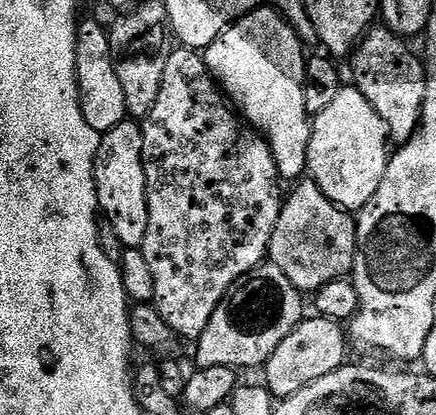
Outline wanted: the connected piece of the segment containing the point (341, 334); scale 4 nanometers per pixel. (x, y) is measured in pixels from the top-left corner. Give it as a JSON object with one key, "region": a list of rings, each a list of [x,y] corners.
{"region":[[[310,316],[310,320],[302,319],[297,323],[295,330],[291,330],[291,334],[287,334],[283,342],[279,342],[275,354],[271,354],[269,361],[263,365],[264,387],[268,388],[274,397],[284,398],[295,394],[303,390],[303,386],[311,386],[311,382],[323,378],[323,374],[331,374],[346,363],[346,329],[338,321],[329,320],[326,316]]]}

